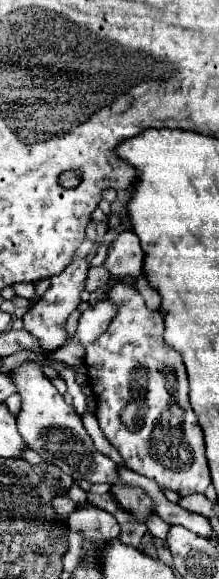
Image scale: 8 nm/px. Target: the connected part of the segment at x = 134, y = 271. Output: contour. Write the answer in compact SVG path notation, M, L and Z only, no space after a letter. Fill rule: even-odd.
M131 230L121 232L111 242L105 266L111 272L111 276L133 276L135 278L141 274L143 252L141 252L139 238Z

